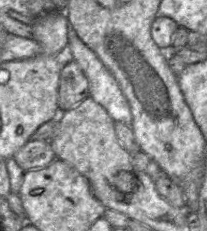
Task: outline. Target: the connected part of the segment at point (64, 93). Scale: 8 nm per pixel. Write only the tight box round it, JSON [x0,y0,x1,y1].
[58,59,89,111]

